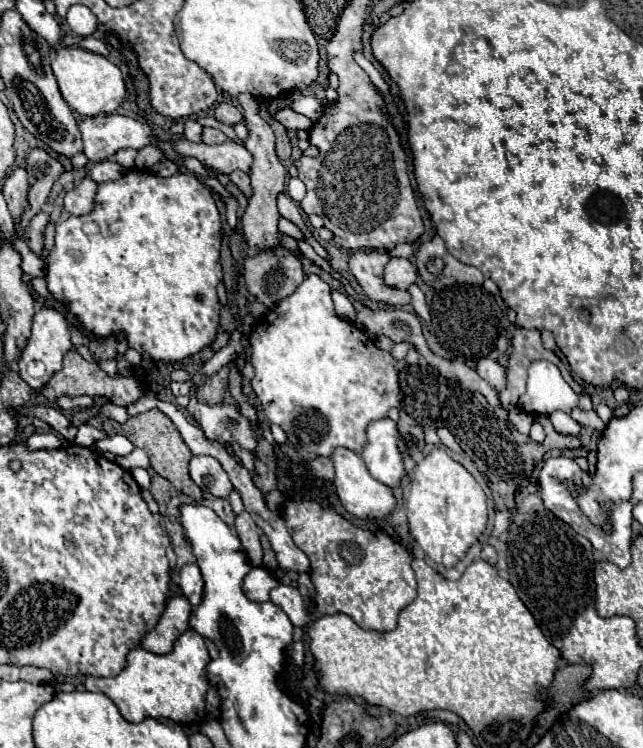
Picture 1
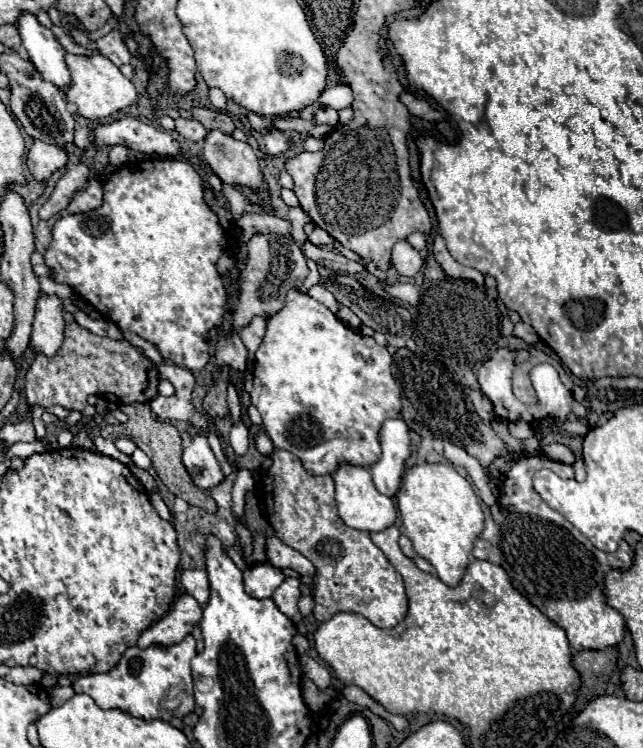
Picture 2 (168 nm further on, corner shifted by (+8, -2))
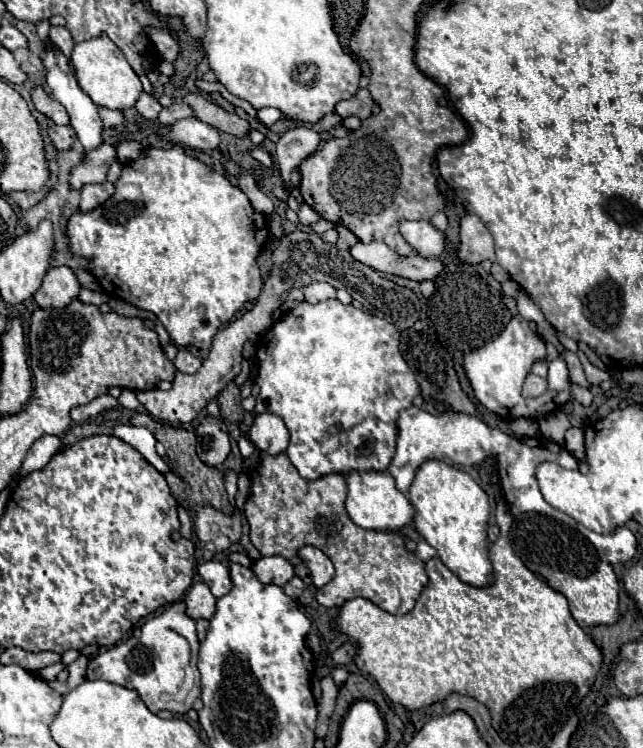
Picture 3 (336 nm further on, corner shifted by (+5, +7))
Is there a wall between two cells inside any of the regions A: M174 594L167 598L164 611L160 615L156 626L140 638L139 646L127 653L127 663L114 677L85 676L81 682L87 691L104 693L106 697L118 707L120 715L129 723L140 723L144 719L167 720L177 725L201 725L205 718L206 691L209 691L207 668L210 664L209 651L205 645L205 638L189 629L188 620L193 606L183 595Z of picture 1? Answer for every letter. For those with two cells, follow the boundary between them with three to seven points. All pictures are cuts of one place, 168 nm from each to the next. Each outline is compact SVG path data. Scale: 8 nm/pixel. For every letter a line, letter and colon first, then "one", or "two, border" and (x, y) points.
A: two, border (189, 629), (182, 632), (173, 641), (168, 652), (155, 653), (138, 646)

